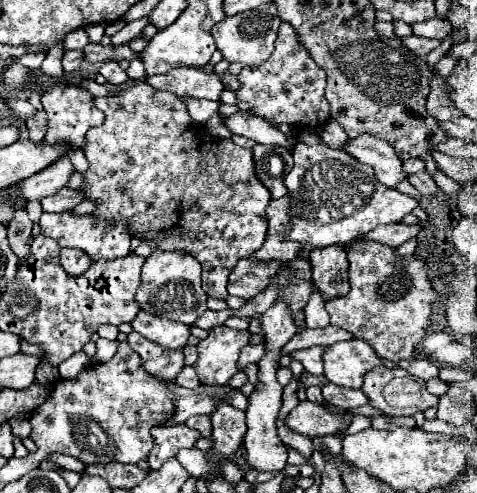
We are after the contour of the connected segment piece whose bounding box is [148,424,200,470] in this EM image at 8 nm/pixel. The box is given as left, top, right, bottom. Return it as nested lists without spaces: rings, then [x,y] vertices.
[[[176,424],[176,426],[156,426],[152,428],[154,436],[154,448],[148,456],[148,464],[152,470],[158,470],[164,462],[168,462],[180,448],[192,448],[200,434],[186,424]]]

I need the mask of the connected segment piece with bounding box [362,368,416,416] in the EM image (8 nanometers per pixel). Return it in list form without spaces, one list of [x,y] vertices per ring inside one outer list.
[[[390,368],[370,370],[370,372],[364,376],[364,386],[362,386],[362,390],[364,390],[364,394],[368,396],[368,404],[374,406],[374,408],[378,408],[380,412],[390,414],[390,416],[412,416],[412,414],[416,414],[416,408],[404,408],[404,410],[392,408],[392,406],[388,406],[388,404],[384,402],[384,398],[382,398],[384,386],[386,386],[392,378],[396,378],[396,376],[408,376],[408,372],[402,370],[402,368],[396,368],[396,370],[390,370]]]

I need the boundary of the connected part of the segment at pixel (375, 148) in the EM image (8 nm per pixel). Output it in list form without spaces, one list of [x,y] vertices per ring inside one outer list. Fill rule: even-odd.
[[[360,136],[350,140],[346,152],[364,164],[370,164],[376,172],[376,178],[388,188],[396,188],[402,180],[410,178],[410,174],[402,168],[402,160],[398,158],[396,150],[386,140],[376,136]]]

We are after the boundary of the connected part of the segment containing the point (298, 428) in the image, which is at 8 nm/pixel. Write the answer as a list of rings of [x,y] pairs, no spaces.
[[[302,400],[286,416],[286,426],[298,434],[306,434],[310,438],[314,436],[326,436],[326,434],[334,434],[348,430],[348,426],[352,424],[352,414],[344,414],[342,420],[338,420],[336,416],[332,416],[328,410],[324,410],[322,406],[310,402],[310,400]]]

